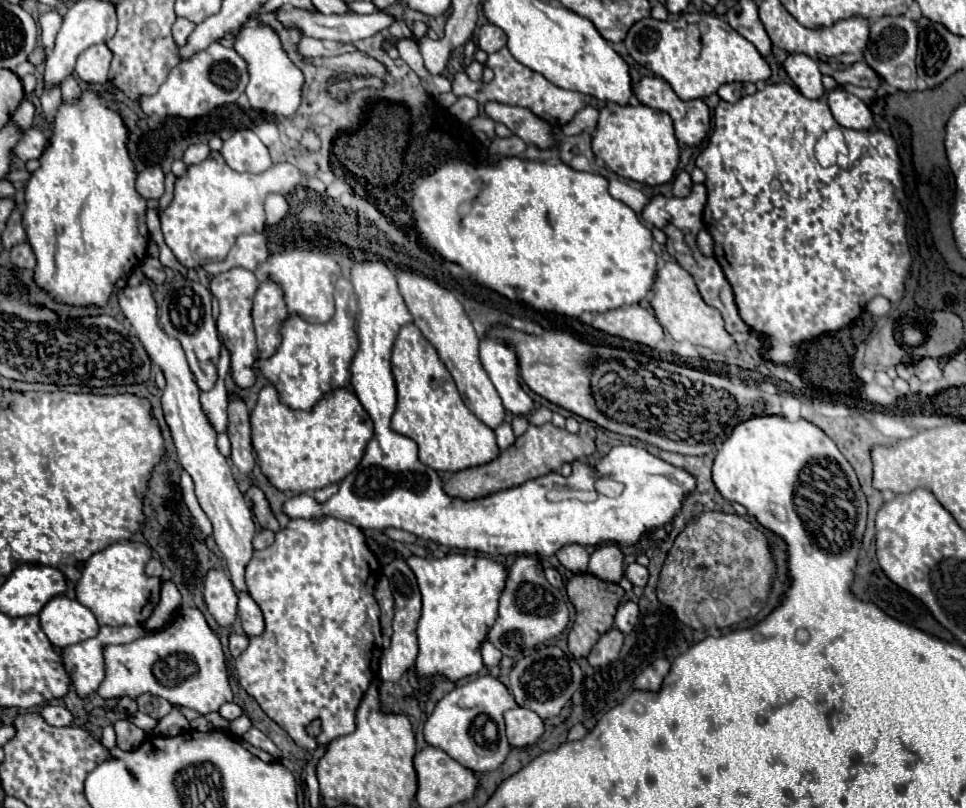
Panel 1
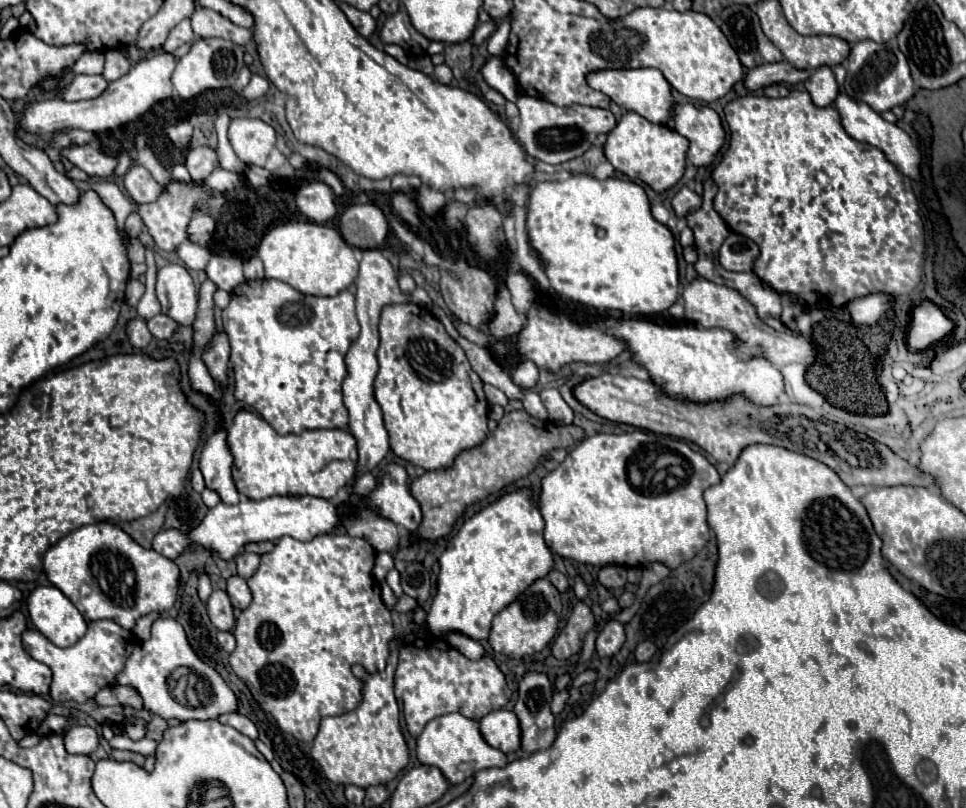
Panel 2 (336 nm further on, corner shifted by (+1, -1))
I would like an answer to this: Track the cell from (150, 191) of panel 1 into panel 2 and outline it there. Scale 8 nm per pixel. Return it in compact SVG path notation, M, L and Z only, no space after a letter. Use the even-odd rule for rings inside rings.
M133 165L123 175L123 187L135 203L153 203L163 191L163 187L141 165Z

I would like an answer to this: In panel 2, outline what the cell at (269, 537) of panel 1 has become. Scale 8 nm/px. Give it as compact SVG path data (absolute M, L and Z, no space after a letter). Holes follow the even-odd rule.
M241 553L235 557L235 563L237 563L237 571L243 579L249 579L257 567L259 567L259 555L255 553Z

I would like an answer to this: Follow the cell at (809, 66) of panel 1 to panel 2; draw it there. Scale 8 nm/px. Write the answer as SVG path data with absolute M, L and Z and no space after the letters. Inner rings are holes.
M831 67L815 69L811 73L811 77L805 81L805 89L809 91L809 95L817 107L831 105L839 93L839 87L837 87Z

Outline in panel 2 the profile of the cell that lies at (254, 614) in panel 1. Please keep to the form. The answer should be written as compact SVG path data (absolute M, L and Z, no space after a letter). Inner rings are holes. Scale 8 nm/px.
M233 575L227 579L227 595L231 597L231 603L235 609L243 611L251 603L251 591L247 587L247 581L239 575Z

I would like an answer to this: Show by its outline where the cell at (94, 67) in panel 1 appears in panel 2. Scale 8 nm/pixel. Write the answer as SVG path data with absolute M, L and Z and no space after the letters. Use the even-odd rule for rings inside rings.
M75 75L75 79L63 89L65 101L83 101L95 99L107 89L107 81L103 75Z

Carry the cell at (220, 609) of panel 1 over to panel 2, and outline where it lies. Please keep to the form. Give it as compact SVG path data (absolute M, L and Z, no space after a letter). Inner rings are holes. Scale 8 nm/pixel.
M213 591L213 595L207 601L207 615L219 631L231 631L233 629L235 615L233 615L229 595L225 591Z

